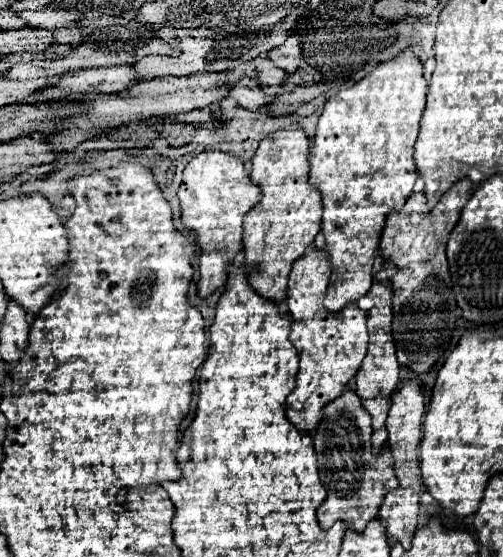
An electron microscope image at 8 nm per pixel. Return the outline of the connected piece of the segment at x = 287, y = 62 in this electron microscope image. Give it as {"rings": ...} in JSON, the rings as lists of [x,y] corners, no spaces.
{"rings":[[[290,35],[283,47],[277,47],[269,53],[269,58],[277,67],[293,73],[303,67],[302,42],[295,35]]]}

